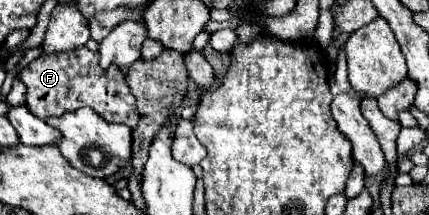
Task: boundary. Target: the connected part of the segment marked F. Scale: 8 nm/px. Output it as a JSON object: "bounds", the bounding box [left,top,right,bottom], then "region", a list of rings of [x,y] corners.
{"bounds":[20,45,138,127],"region":[[[86,45],[76,47],[64,53],[40,55],[26,69],[20,71],[20,79],[26,85],[26,105],[28,109],[40,117],[60,117],[68,111],[76,111],[80,107],[92,107],[100,117],[110,123],[124,123],[128,127],[138,125],[138,111],[136,111],[136,97],[130,93],[124,73],[118,65],[110,65],[102,69],[98,63],[98,51],[90,51]]]}

